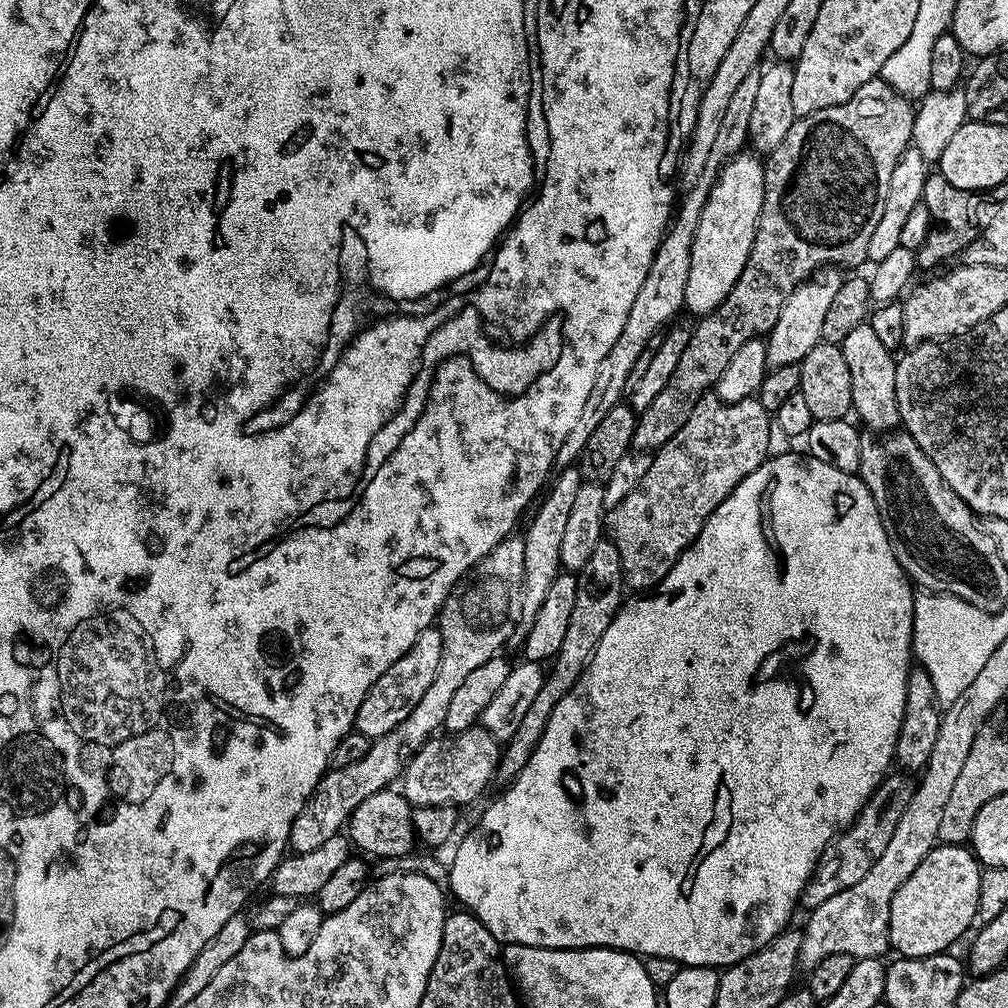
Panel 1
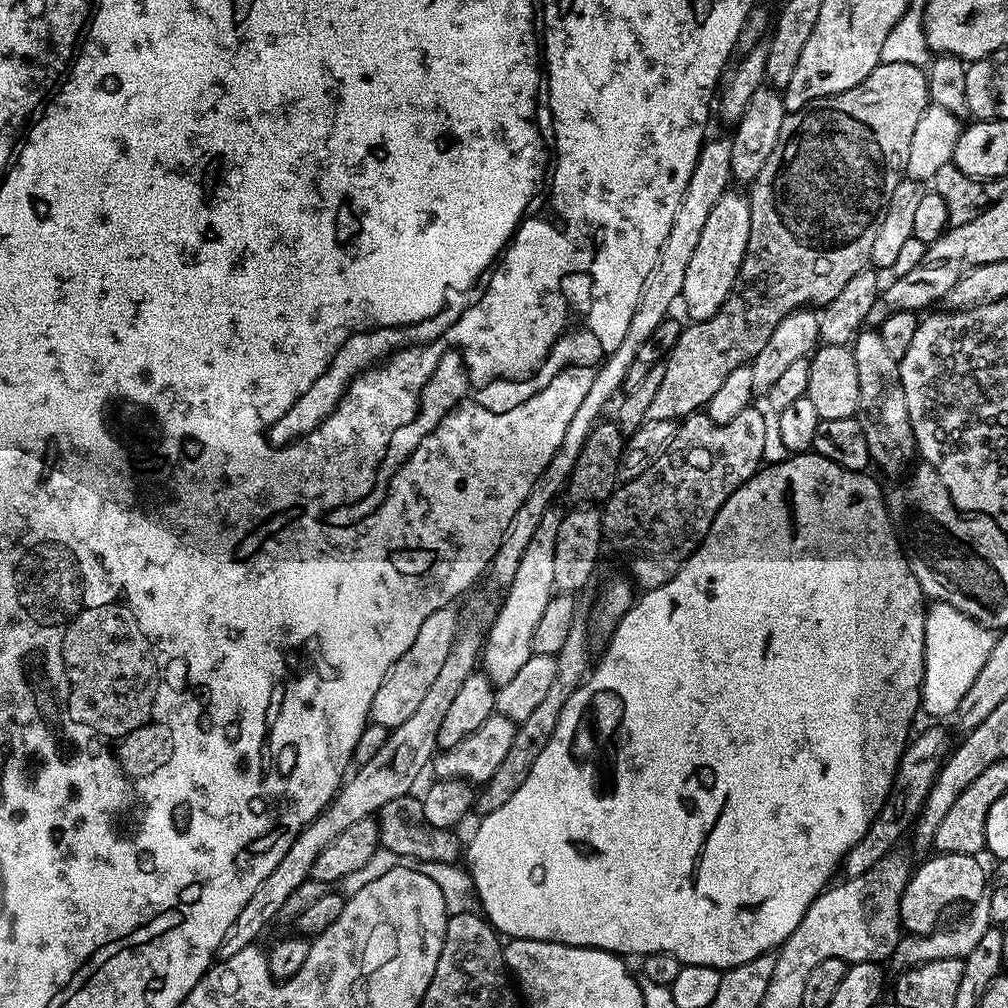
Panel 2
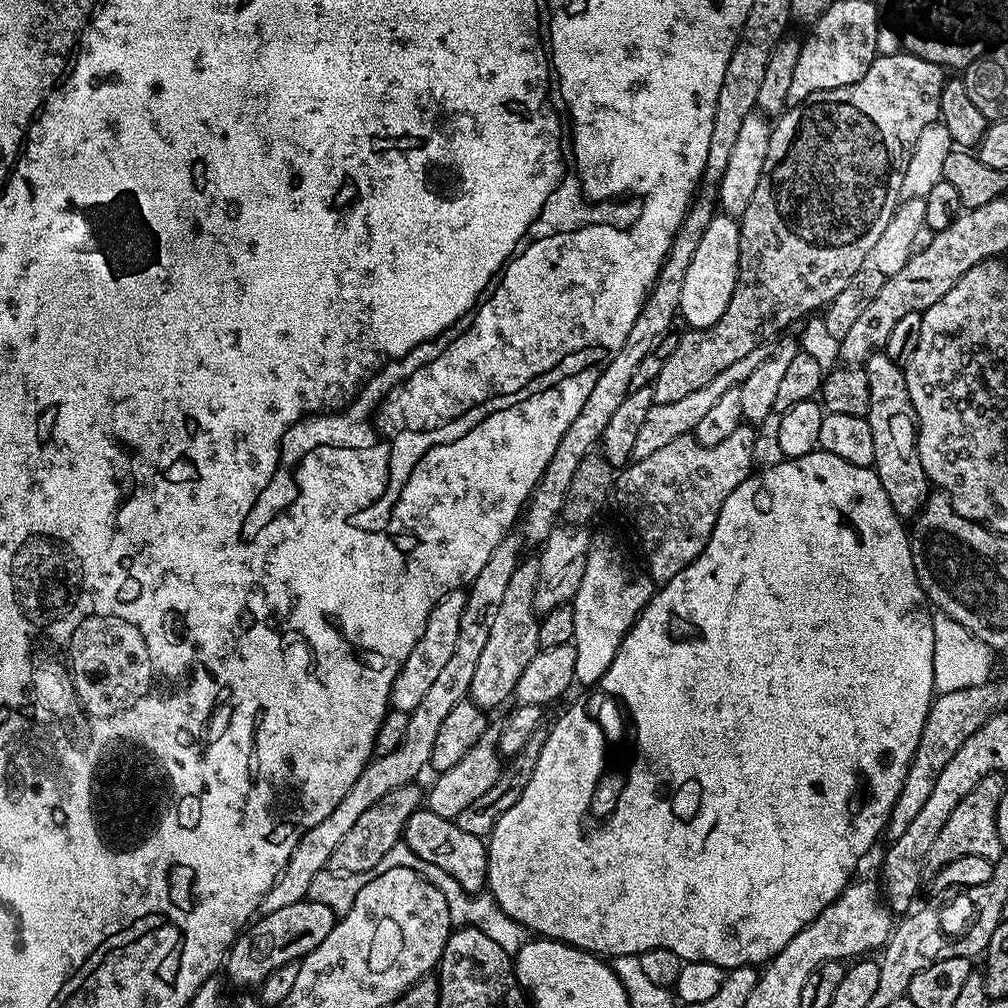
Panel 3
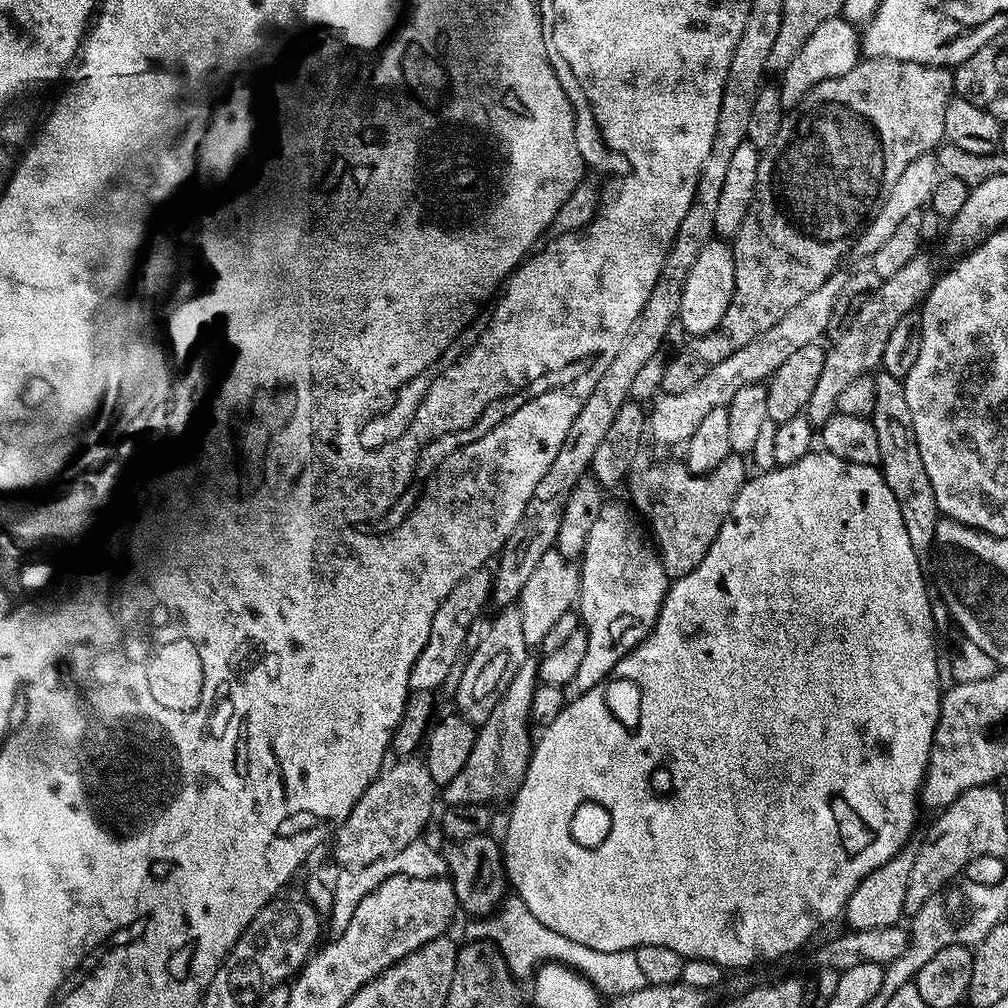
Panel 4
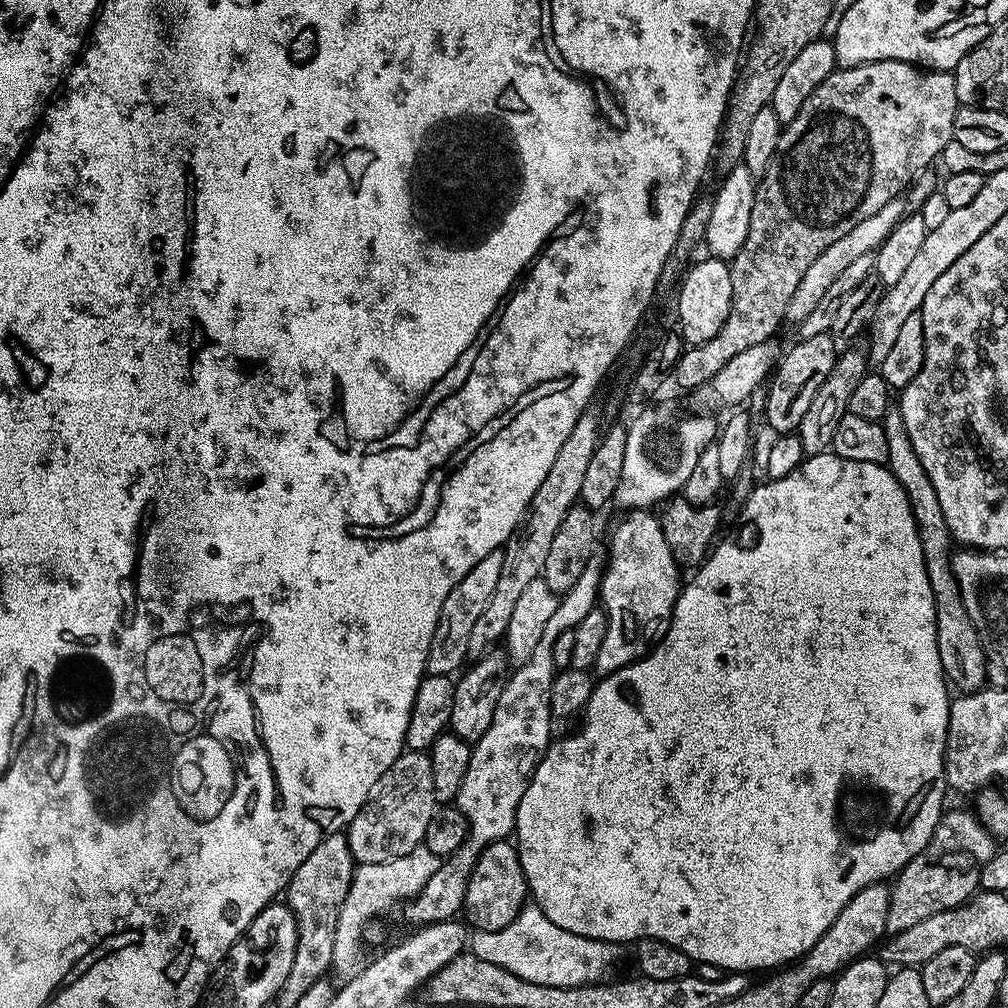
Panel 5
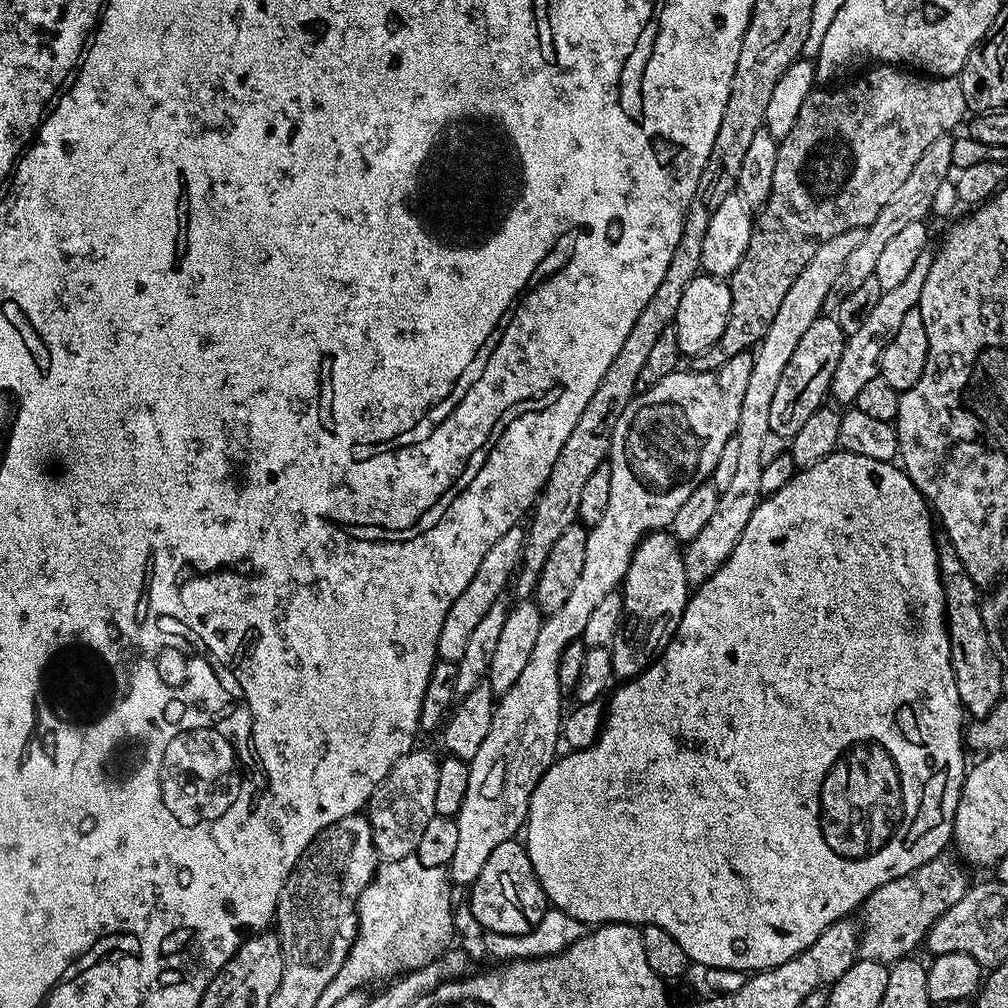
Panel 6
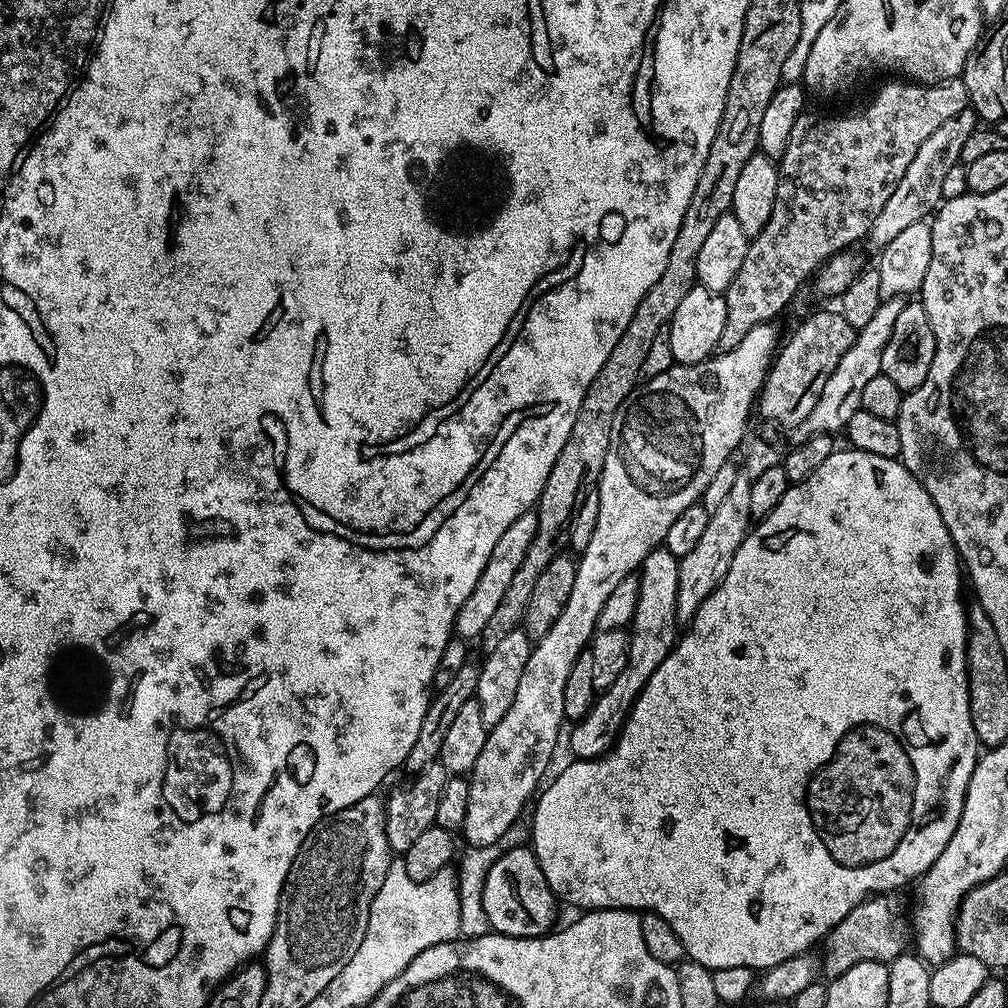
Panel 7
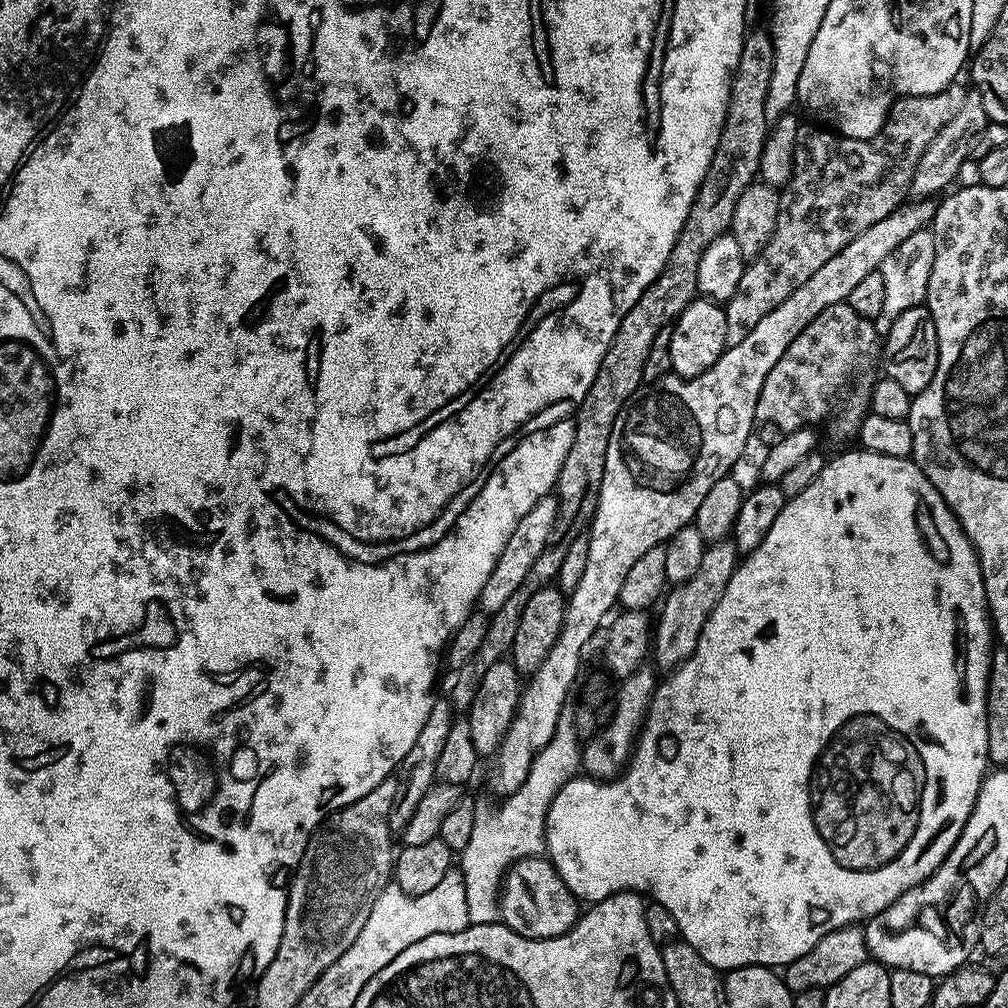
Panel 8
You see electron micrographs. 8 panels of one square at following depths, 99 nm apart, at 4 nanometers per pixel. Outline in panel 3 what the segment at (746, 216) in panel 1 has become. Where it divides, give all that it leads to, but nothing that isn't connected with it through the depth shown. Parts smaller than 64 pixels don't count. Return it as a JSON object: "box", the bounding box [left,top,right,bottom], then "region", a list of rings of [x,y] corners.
{"box":[679,214,739,329],"region":[[[717,214],[706,226],[706,234],[702,234],[702,242],[698,242],[698,250],[694,250],[694,259],[686,269],[686,282],[682,282],[679,315],[689,329],[714,326],[730,306],[730,294],[734,294],[738,278],[739,253],[739,223],[727,214]]]}

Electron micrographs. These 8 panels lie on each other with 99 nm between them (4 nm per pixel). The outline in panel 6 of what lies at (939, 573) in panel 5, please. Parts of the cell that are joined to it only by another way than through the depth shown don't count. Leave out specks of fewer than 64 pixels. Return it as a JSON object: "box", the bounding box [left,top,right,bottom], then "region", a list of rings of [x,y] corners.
{"box":[938,543,1006,718],"region":[[[941,543],[938,555],[940,557],[940,581],[944,590],[944,612],[950,638],[950,658],[956,675],[958,698],[969,717],[979,718],[990,714],[990,710],[994,710],[994,706],[998,706],[998,702],[1005,695],[1006,670],[1000,664],[998,654],[994,652],[994,646],[990,644],[990,638],[986,634],[986,622],[982,618],[980,609],[981,589],[966,574],[951,544]]]}

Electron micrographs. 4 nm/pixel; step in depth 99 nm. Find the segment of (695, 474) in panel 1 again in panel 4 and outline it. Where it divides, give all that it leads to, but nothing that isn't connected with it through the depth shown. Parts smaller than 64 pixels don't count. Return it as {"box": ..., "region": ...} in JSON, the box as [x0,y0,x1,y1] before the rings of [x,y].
{"box":[627,454,750,581],"region":[[[733,454],[718,462],[705,476],[696,476],[687,464],[677,462],[661,468],[640,466],[628,477],[627,499],[650,529],[669,581],[690,574],[690,570],[706,558],[706,550],[710,550],[714,538],[718,538],[718,530],[722,530],[722,522],[726,522],[734,506],[734,498],[738,498],[745,480],[749,479],[750,471],[744,463],[745,457]]]}

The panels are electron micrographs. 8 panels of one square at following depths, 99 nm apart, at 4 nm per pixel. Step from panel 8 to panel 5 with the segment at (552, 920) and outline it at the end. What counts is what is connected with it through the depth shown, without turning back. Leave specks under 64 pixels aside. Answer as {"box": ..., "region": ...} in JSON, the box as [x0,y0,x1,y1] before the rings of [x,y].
{"box":[462,839,529,932],"region":[[[503,839],[488,844],[480,851],[480,857],[476,860],[474,870],[470,874],[470,882],[466,886],[462,912],[463,915],[468,915],[467,923],[473,929],[481,932],[502,930],[502,926],[510,926],[510,922],[514,922],[529,896],[528,883],[515,843]]]}

